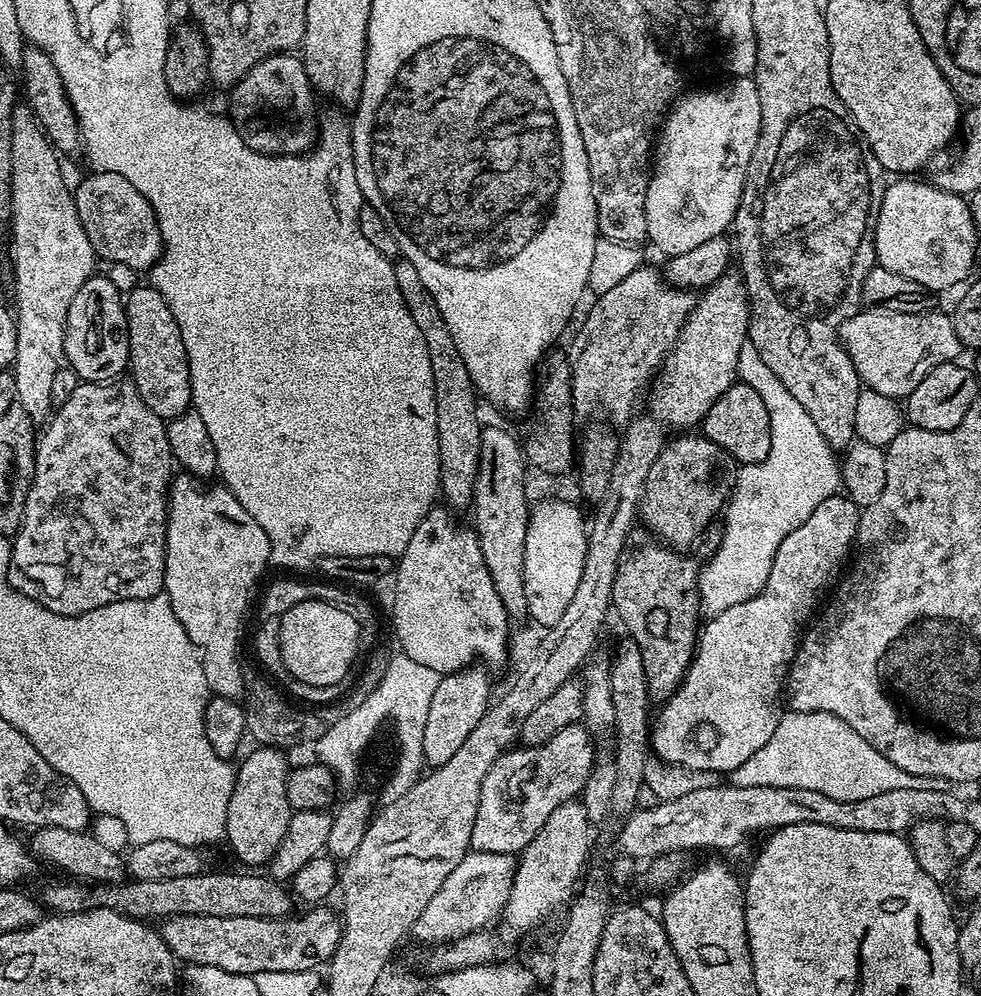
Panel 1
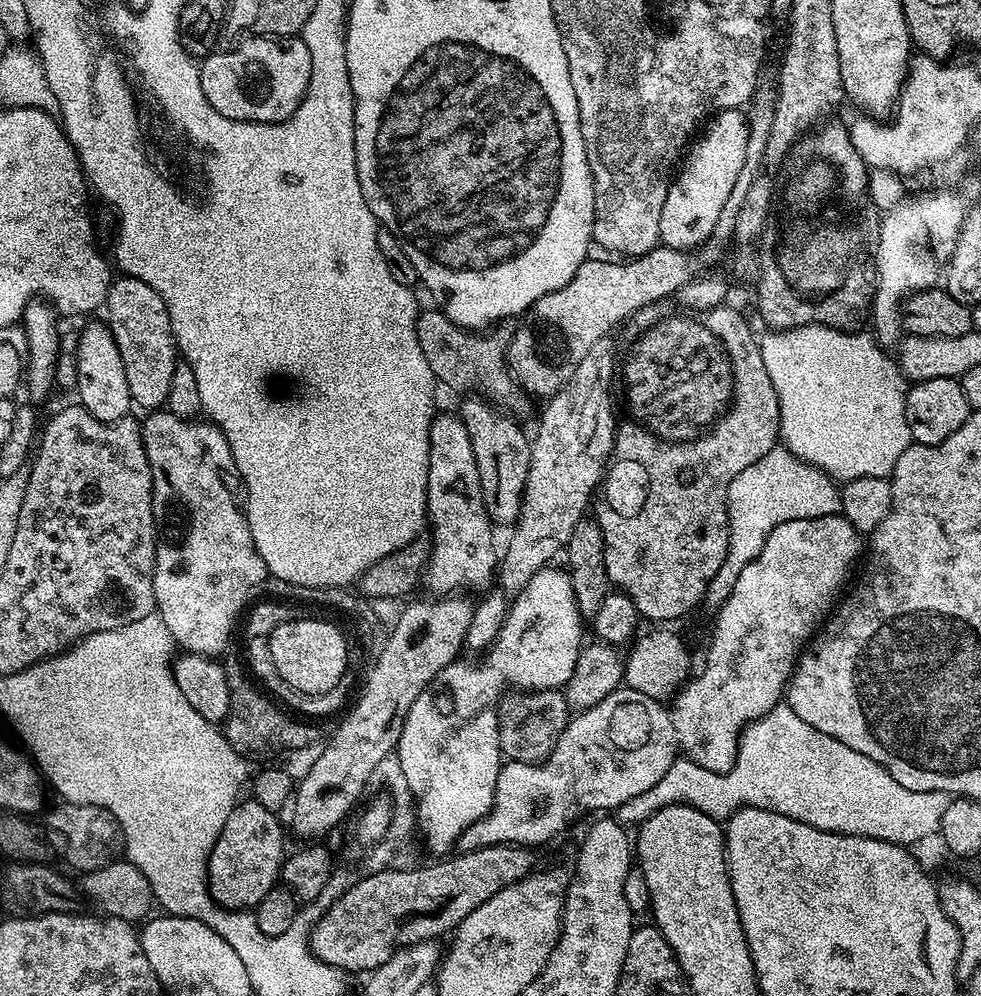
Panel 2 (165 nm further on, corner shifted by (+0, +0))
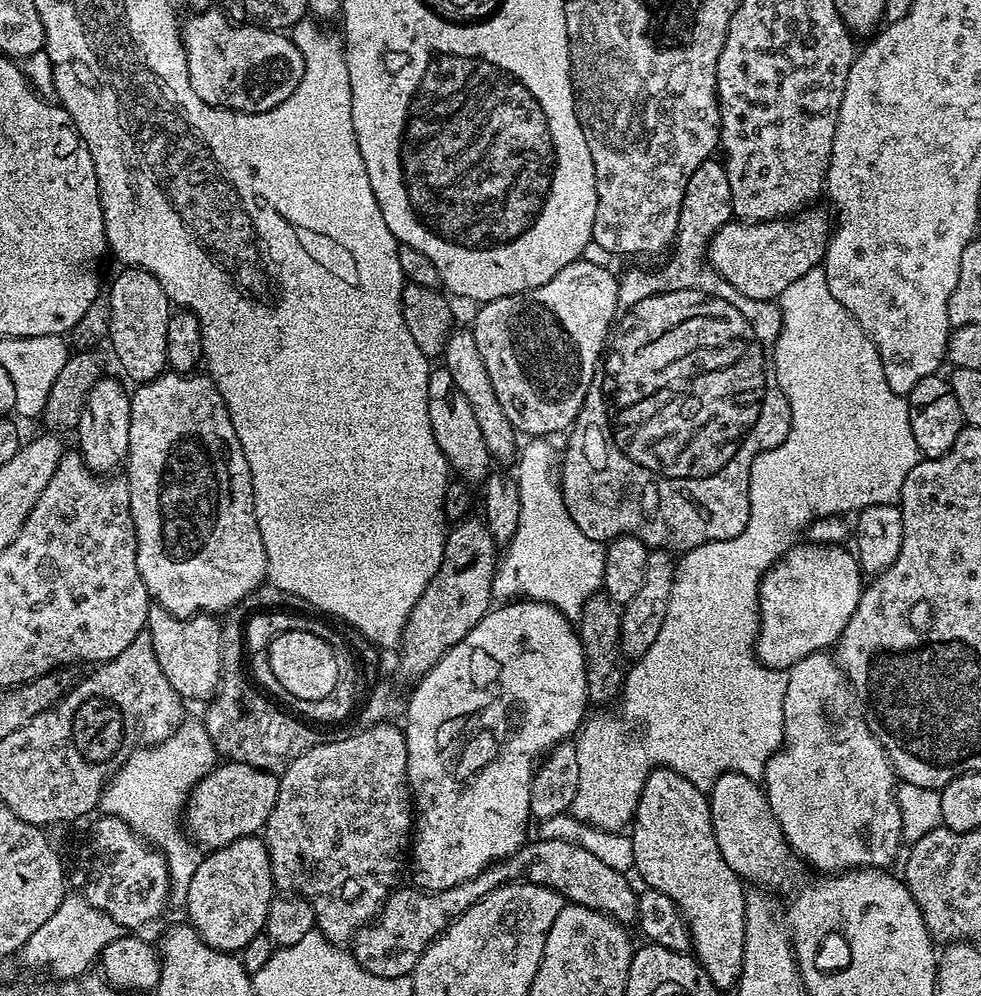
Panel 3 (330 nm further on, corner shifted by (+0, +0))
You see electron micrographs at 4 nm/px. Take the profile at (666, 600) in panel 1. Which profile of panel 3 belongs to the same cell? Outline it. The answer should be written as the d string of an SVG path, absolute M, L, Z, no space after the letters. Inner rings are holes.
M706 159L702 162L702 166L698 166L698 170L694 170L694 174L690 174L690 182L686 182L686 194L682 198L680 221L676 227L676 238L674 241L676 257L669 264L664 264L661 268L656 268L652 272L643 272L642 269L636 268L633 272L628 272L625 276L621 275L619 277L618 309L628 304L633 307L640 301L642 296L646 296L646 294L650 294L650 292L654 292L658 288L656 282L662 282L662 286L664 286L664 282L666 284L670 282L670 290L676 290L676 292L670 292L670 294L678 294L680 292L678 286L686 288L682 292L696 294L696 316L688 316L688 318L676 320L676 324L672 324L670 328L662 330L658 336L654 336L652 340L644 342L642 346L638 346L632 352L632 350L628 350L630 344L616 344L616 339L613 338L613 336L618 336L618 332L620 332L620 328L622 328L622 324L626 320L626 314L617 311L615 321L610 329L610 335L606 341L606 351L602 356L602 367L598 372L599 379L594 379L590 382L590 390L586 394L582 410L566 436L566 439L568 439L568 449L564 452L564 465L561 468L559 465L558 468L558 483L560 485L560 493L564 495L564 505L574 522L574 526L578 526L582 530L582 534L586 534L586 538L609 542L616 539L617 536L633 536L640 540L648 550L663 550L673 554L683 554L690 551L694 546L702 546L706 542L714 542L715 540L734 538L738 534L742 534L742 530L746 530L746 522L750 514L750 498L748 497L750 466L759 452L776 448L787 438L788 431L792 428L792 411L788 405L788 397L780 389L780 383L776 380L776 370L772 366L772 346L776 342L776 336L780 333L779 307L771 300L755 300L754 298L748 298L745 294L740 294L734 286L721 279L719 273L709 267L704 261L708 251L709 240L721 226L732 219L730 178L726 178L726 170L719 159ZM694 318L696 318L696 360L680 366L674 372L632 372L632 368L628 368L628 362L632 362L632 360L648 360L648 362L650 360L660 360L660 352L664 350L664 344L660 340L664 340L664 336L668 332L672 332L674 328L686 324L686 322L690 322ZM694 364L696 364L696 380L694 380L694 384L692 384L692 380L688 382L688 390L686 390L688 394L684 394L684 392L626 392L626 386L686 386L686 384L628 384L628 380L684 380L686 370L694 368ZM628 394L662 394L662 396L628 396ZM614 400L646 400L646 402L642 402L636 408L632 408L632 406L628 406L628 402L614 402Z

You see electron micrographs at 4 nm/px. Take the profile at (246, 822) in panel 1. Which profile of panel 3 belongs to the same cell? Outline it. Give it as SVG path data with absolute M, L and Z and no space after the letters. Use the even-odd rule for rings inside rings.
M259 835L238 838L224 848L209 851L201 859L198 870L194 870L194 878L190 878L186 920L204 939L204 943L209 944L214 950L236 954L256 935L265 931L272 899L274 899L274 885L268 845Z

